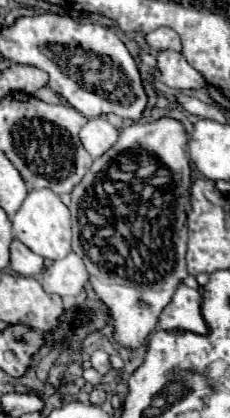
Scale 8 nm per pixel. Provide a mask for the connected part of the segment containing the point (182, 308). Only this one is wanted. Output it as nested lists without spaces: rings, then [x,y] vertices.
[[[180,284],[172,302],[160,314],[160,328],[190,330],[196,334],[206,334],[208,328],[200,314],[200,304],[202,304],[200,292]]]

